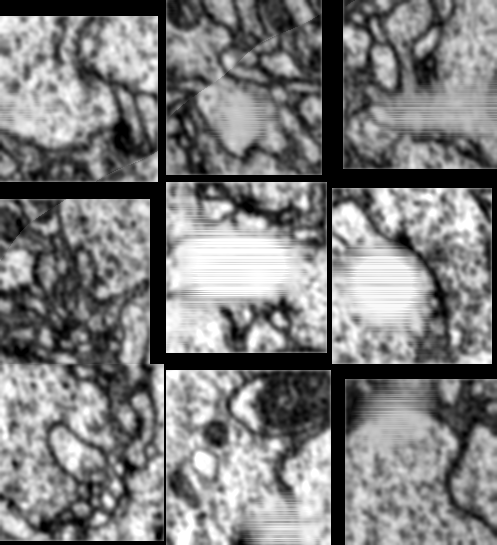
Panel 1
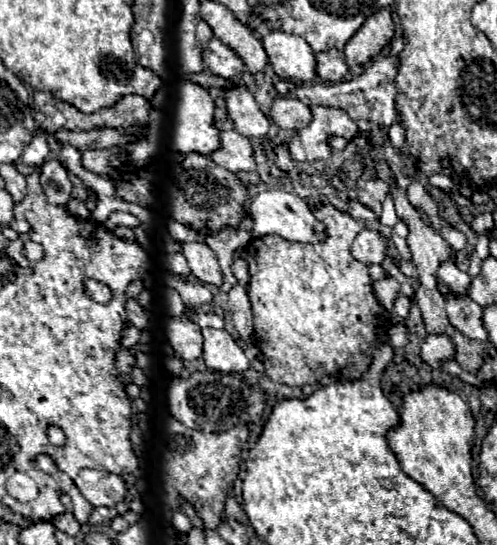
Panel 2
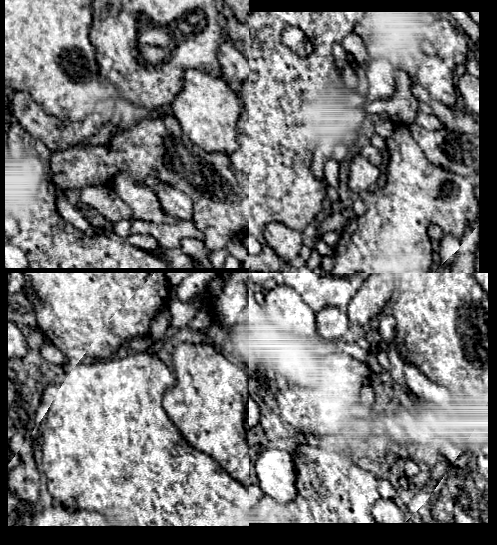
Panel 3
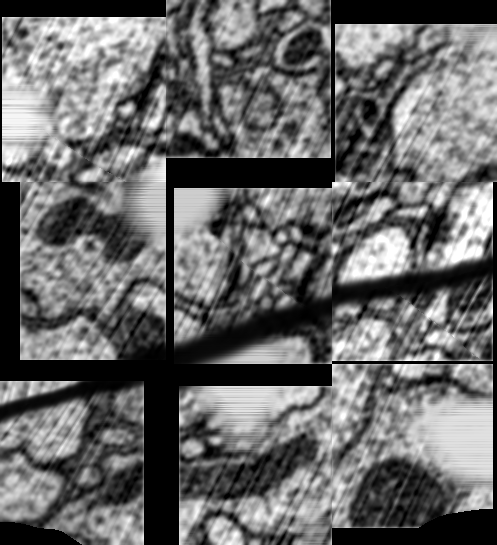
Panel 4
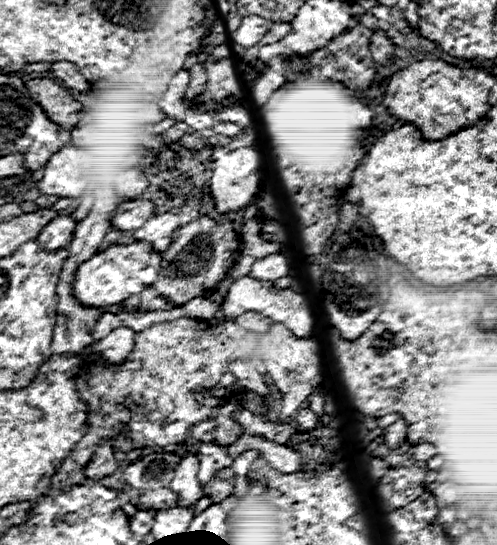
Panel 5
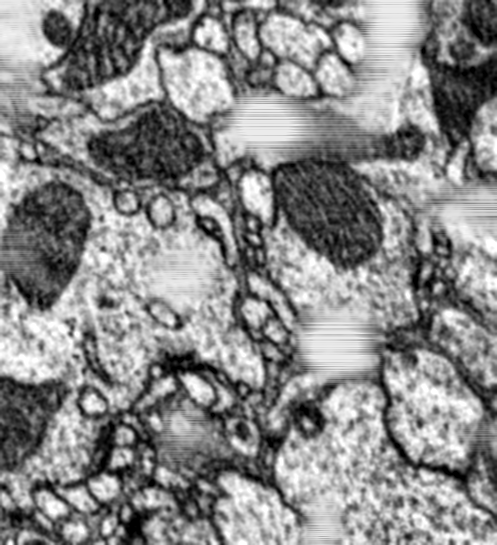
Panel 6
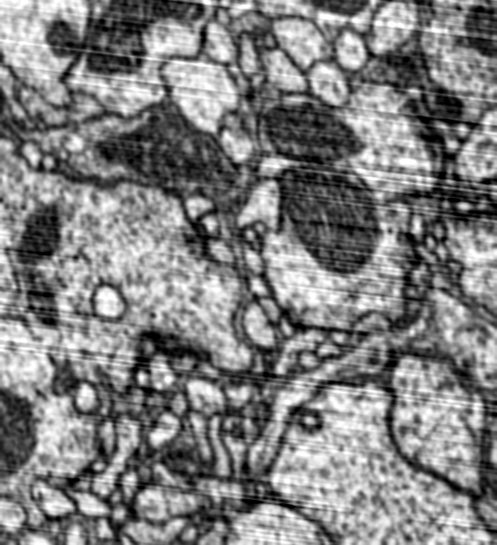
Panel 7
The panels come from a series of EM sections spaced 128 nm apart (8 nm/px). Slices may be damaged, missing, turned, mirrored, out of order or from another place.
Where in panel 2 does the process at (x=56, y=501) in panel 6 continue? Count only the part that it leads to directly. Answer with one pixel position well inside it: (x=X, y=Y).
(x=103, y=490)

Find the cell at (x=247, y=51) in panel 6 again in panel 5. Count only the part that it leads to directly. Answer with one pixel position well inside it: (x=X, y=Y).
(x=132, y=215)

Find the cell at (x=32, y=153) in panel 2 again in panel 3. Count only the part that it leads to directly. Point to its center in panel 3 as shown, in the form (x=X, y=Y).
(x=16, y=136)

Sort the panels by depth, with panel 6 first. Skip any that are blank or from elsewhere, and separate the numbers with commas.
6, 7, 3, 2, 5, 1, 4

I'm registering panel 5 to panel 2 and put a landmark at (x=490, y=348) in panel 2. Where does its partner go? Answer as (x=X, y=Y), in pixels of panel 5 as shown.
(x=338, y=37)

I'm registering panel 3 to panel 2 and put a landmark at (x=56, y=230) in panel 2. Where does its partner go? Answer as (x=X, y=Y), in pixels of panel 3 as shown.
(x=32, y=236)

